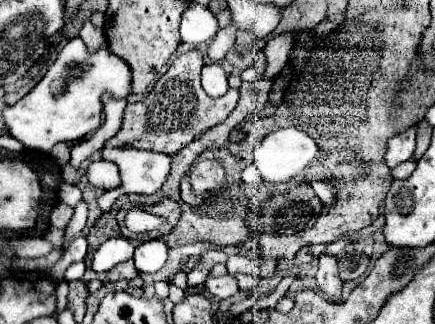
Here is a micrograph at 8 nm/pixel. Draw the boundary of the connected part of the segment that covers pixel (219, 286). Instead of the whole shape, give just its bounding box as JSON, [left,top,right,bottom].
[204,276,238,298]

